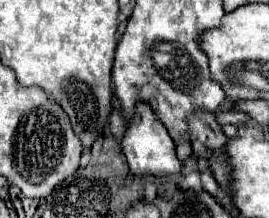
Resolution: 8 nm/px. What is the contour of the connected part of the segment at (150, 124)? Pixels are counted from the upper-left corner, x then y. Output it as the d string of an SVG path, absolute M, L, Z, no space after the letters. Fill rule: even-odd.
M138 103L134 119L128 123L130 127L126 129L126 135L122 139L122 153L126 155L128 167L134 175L152 175L152 177L170 177L170 175L178 175L182 165L176 157L176 149L174 149L174 141L170 139L166 127L154 117L150 105L146 103Z

